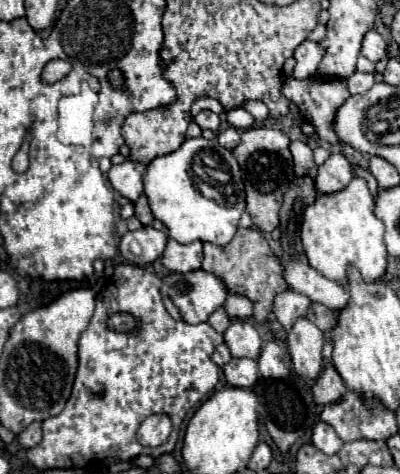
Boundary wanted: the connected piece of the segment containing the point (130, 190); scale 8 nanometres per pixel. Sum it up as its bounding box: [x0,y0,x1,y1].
[108,159,144,201]

